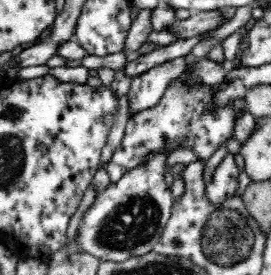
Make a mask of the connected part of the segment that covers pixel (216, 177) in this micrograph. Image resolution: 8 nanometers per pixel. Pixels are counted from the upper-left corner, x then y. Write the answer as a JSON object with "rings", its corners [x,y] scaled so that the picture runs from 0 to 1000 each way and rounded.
{"rings":[[[841,553],[760,669],[760,724],[775,738],[808,738],[863,713],[875,702],[882,625],[863,567]]]}

